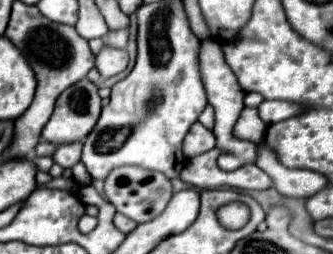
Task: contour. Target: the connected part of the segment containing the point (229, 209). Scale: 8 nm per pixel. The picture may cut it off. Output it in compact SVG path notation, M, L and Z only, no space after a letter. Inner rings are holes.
M227 202L217 210L219 222L229 230L239 230L249 222L249 208L241 202Z

